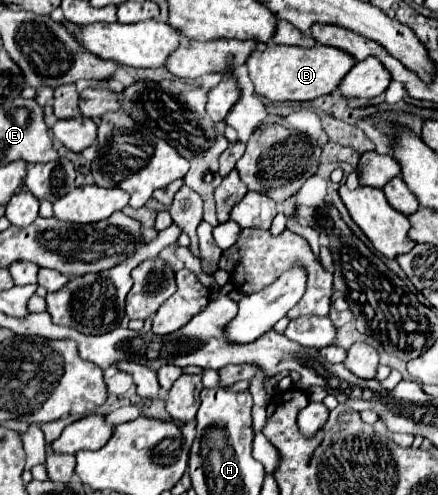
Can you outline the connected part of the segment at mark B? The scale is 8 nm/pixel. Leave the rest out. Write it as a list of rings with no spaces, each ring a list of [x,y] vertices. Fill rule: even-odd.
[[[259,45],[245,61],[249,77],[255,85],[255,93],[267,97],[273,103],[283,101],[313,101],[321,95],[329,95],[339,87],[339,81],[355,65],[349,53],[335,47],[315,45],[311,49],[289,47],[289,45]]]

